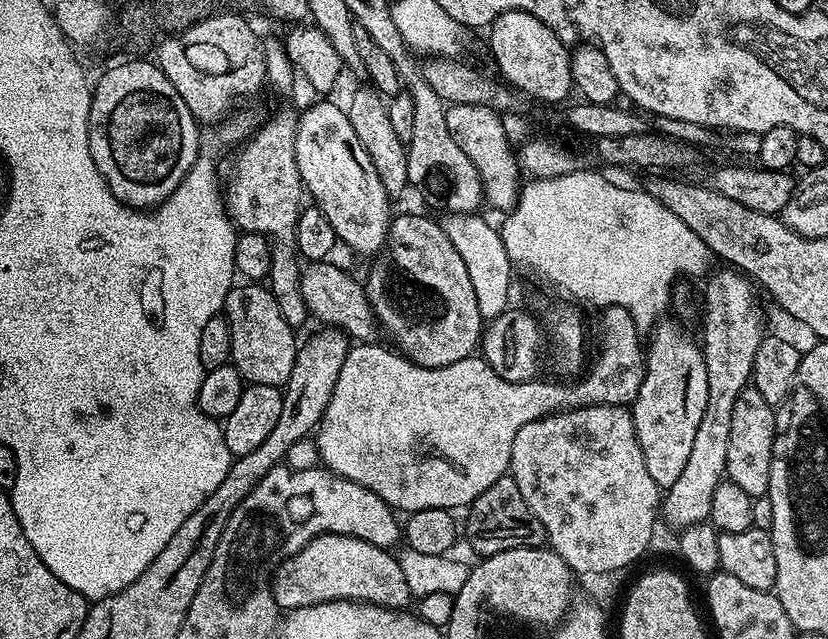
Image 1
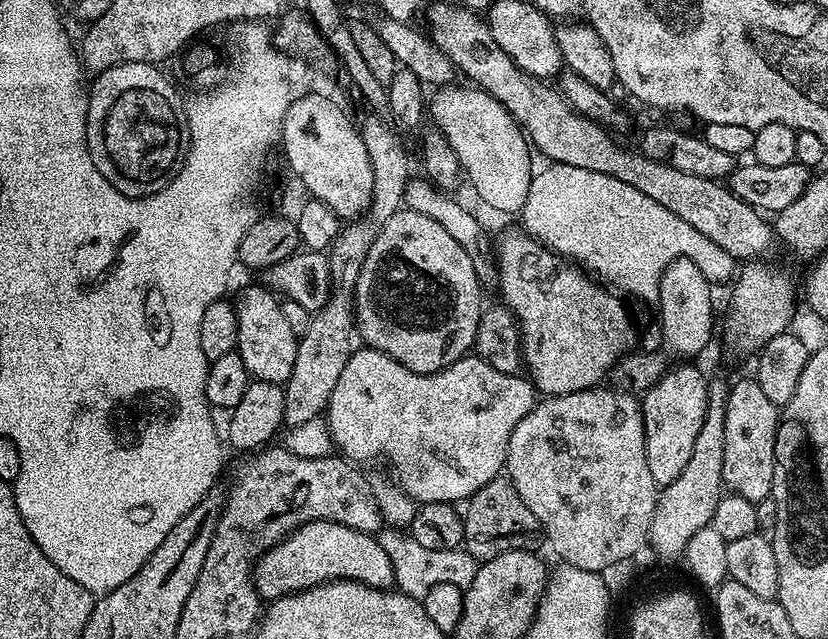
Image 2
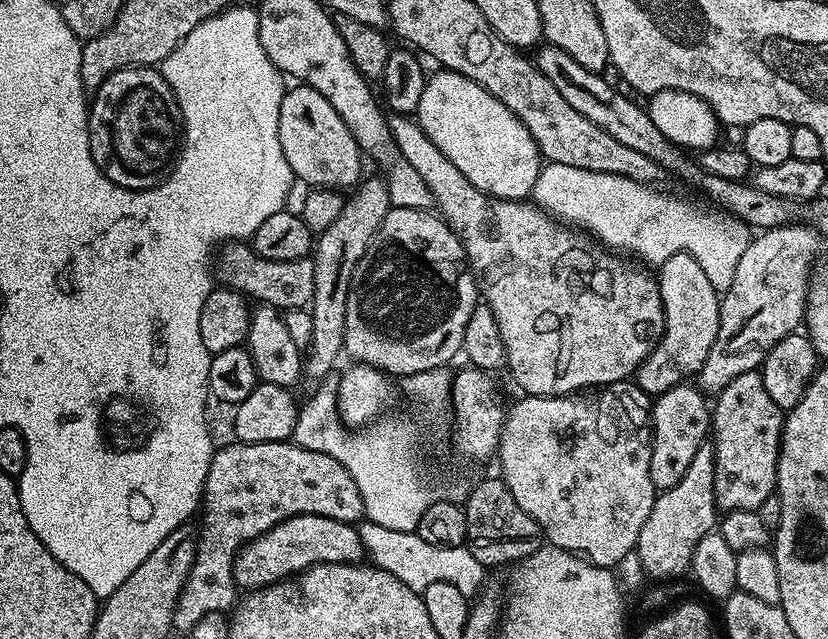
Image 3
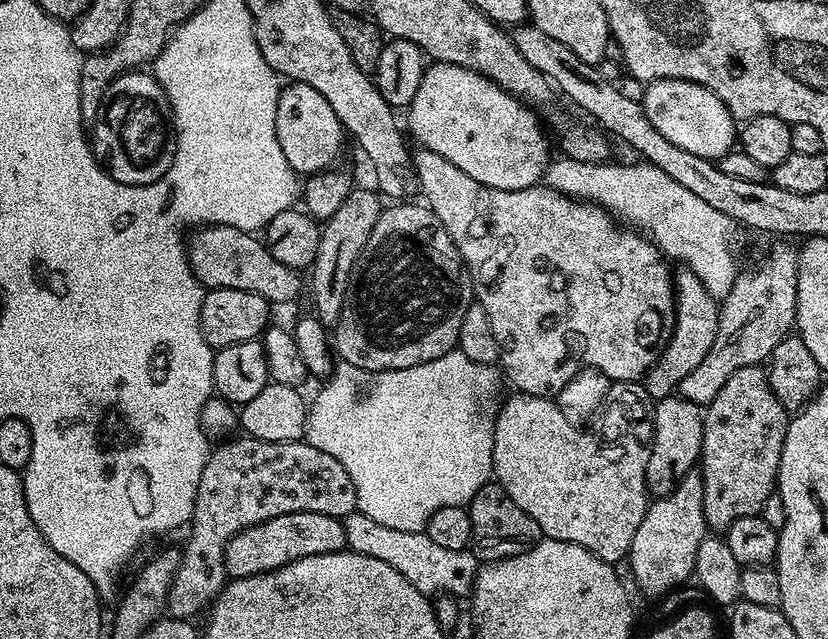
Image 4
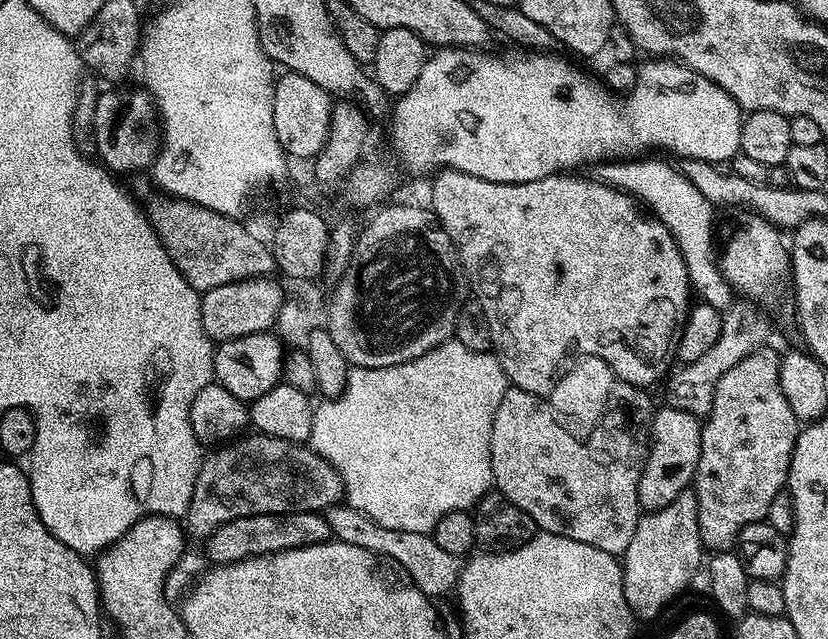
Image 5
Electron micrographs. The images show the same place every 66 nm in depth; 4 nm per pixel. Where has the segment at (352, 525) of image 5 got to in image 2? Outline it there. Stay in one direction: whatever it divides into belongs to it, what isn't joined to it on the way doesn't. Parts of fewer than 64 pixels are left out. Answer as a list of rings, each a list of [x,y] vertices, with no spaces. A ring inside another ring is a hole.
[[[398,528],[393,529],[383,529],[379,533],[378,539],[383,550],[390,557],[395,574],[394,584],[399,591],[422,600],[434,586],[454,585],[465,590],[471,582],[474,582],[474,575],[476,575],[480,564],[467,552],[467,549],[429,550],[426,546],[421,546],[415,542],[409,533]]]

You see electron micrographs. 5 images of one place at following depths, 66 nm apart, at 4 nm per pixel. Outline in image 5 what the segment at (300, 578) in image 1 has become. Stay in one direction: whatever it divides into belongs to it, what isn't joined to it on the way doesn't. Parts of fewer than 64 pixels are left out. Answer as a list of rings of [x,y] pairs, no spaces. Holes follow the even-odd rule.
[[[289,510],[278,514],[258,514],[231,520],[208,538],[206,552],[209,557],[220,556],[220,564],[237,564],[255,556],[273,556],[276,552],[314,546],[331,539],[333,534],[324,514]]]

